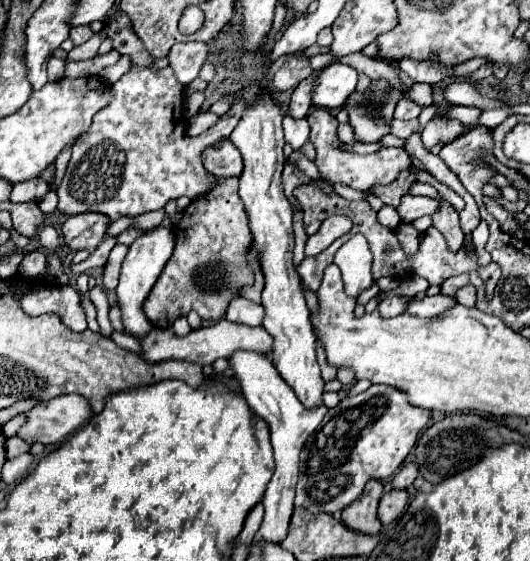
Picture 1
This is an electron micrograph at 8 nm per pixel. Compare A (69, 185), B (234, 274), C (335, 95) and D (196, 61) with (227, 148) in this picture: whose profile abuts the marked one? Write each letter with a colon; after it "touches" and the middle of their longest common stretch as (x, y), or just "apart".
A: touches (202, 162)
B: touches (227, 176)
C: apart
D: apart

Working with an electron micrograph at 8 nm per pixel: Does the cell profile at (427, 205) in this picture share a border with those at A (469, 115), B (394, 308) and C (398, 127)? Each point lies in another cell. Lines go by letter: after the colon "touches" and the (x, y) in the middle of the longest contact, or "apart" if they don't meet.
A: apart
B: apart
C: apart

